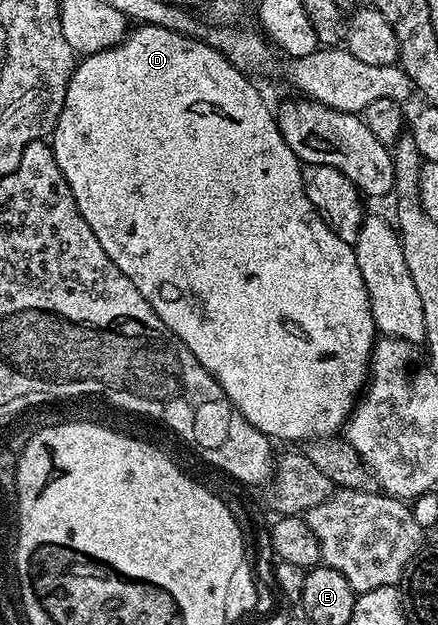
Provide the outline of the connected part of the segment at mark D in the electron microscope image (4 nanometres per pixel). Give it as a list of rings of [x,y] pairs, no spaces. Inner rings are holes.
[[[139,25],[134,29],[131,29],[126,37],[112,48],[108,48],[104,52],[85,55],[75,65],[74,75],[70,77],[68,92],[64,96],[64,108],[60,112],[58,123],[52,135],[52,145],[56,164],[60,164],[60,172],[64,172],[64,180],[68,180],[68,188],[72,188],[76,208],[80,212],[80,216],[84,216],[84,220],[88,220],[88,228],[92,228],[92,232],[96,232],[96,240],[100,240],[100,248],[104,248],[104,252],[108,252],[108,260],[112,260],[112,264],[116,264],[116,268],[120,268],[120,272],[124,272],[124,276],[128,276],[128,280],[132,280],[132,284],[136,284],[136,292],[140,292],[140,296],[144,296],[144,300],[148,300],[148,304],[152,304],[156,316],[160,316],[160,320],[164,320],[164,324],[168,324],[170,331],[186,345],[188,352],[192,352],[192,356],[196,356],[196,360],[200,360],[202,367],[218,381],[220,388],[228,396],[228,400],[241,412],[244,420],[248,420],[248,424],[252,424],[257,430],[264,432],[267,438],[271,440],[279,438],[282,442],[306,444],[311,440],[335,437],[345,427],[350,414],[353,413],[358,404],[364,387],[367,385],[370,373],[370,357],[374,353],[376,341],[376,327],[370,307],[368,288],[364,288],[364,276],[360,276],[360,264],[356,264],[356,252],[353,245],[340,240],[340,236],[336,236],[336,232],[332,232],[329,224],[318,215],[318,209],[314,207],[312,200],[308,200],[308,192],[304,192],[304,180],[302,179],[303,163],[299,162],[292,152],[292,148],[288,148],[288,144],[278,127],[275,111],[272,106],[270,110],[269,104],[262,99],[261,92],[250,83],[253,81],[247,75],[234,67],[220,51],[199,38],[192,38],[158,26]]]

